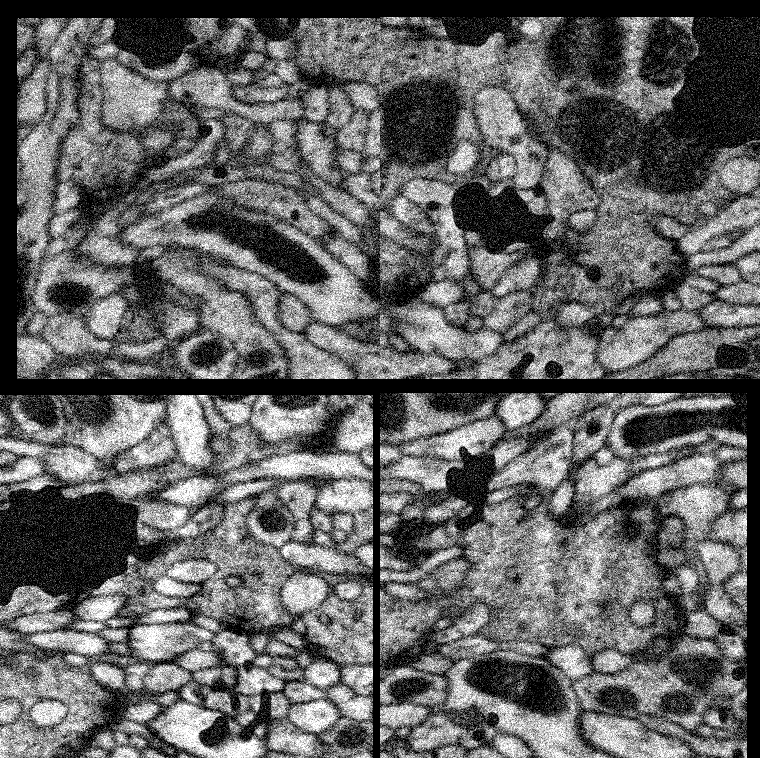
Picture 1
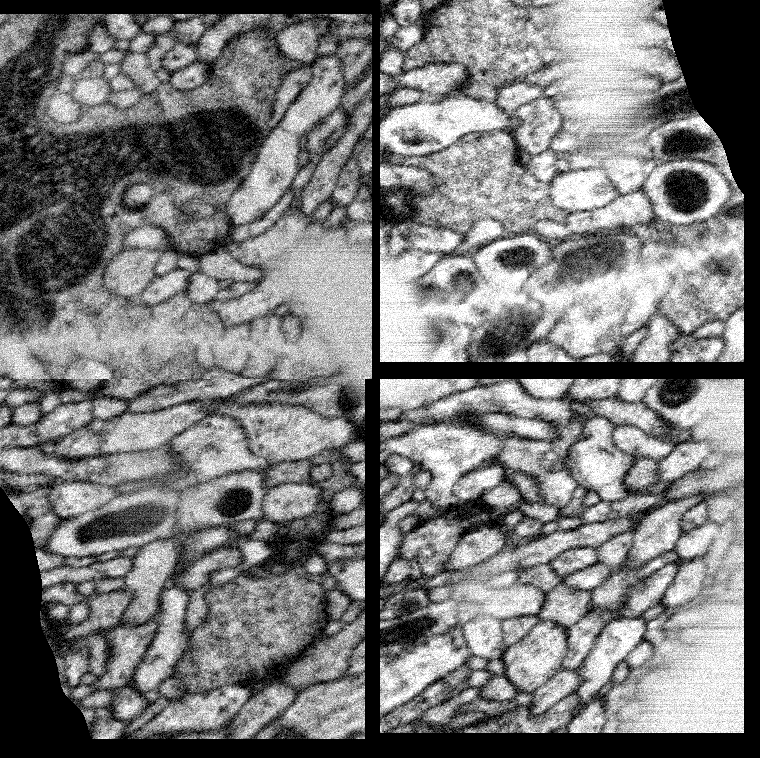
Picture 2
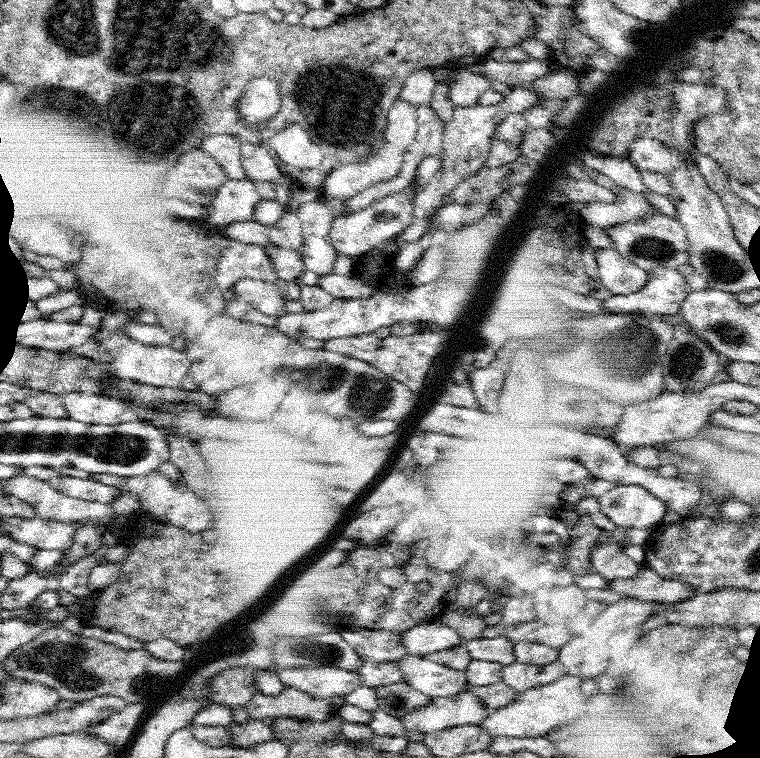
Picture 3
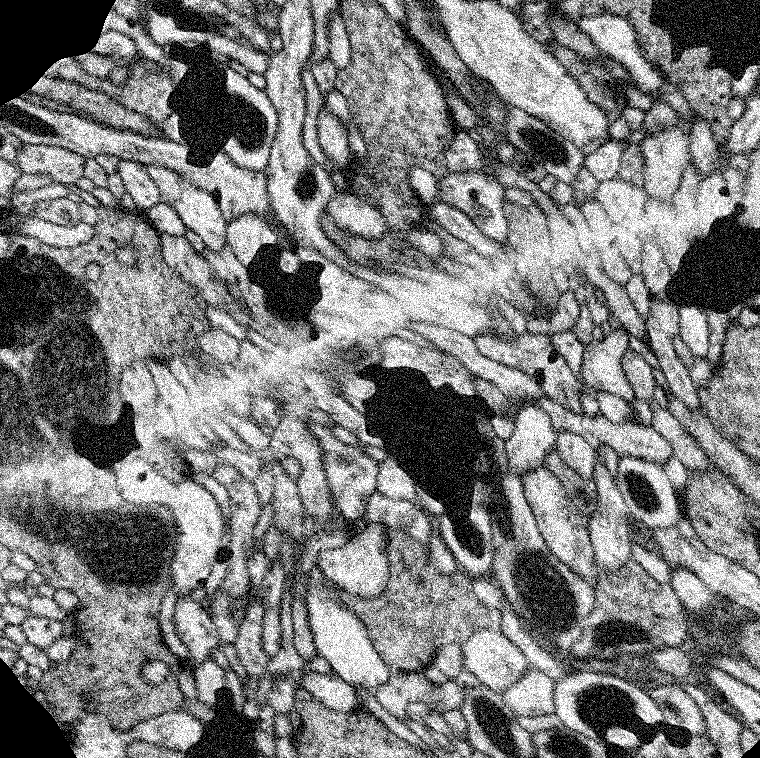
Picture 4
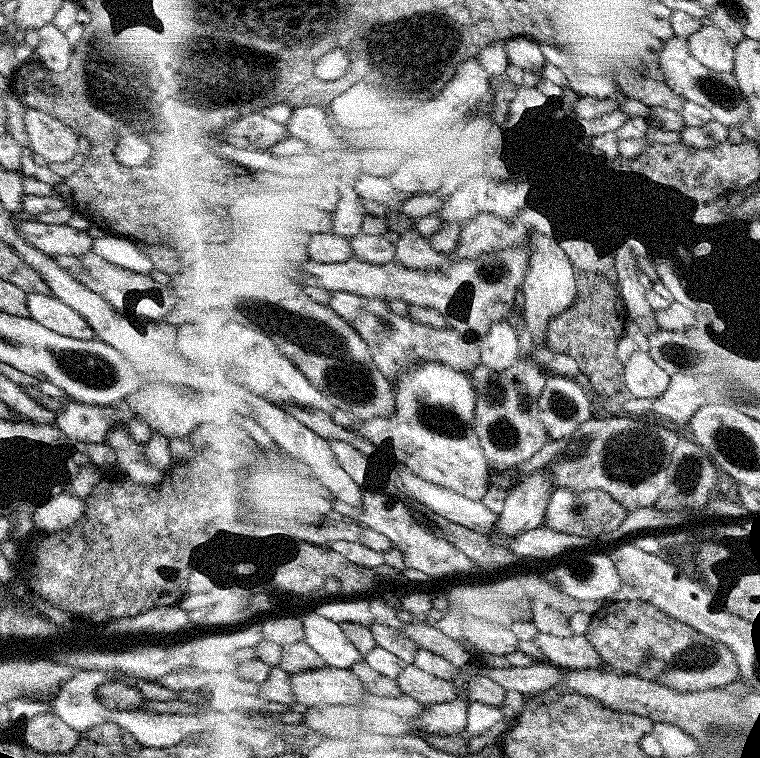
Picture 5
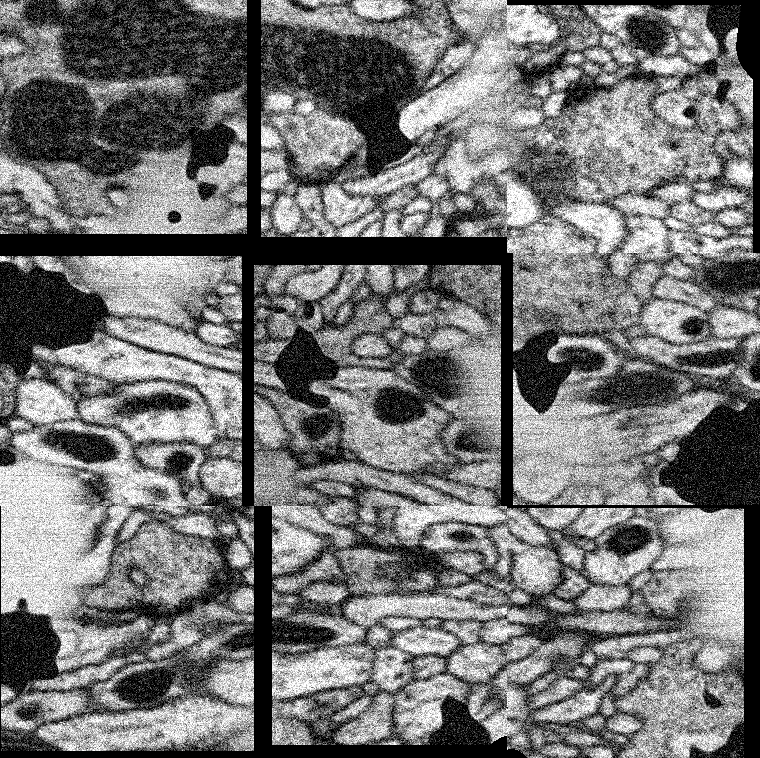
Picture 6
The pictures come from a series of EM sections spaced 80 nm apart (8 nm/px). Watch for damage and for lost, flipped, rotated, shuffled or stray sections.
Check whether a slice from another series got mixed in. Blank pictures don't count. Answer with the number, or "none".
none

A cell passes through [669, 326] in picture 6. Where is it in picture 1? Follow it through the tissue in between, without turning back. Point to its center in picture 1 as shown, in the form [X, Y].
[102, 321]

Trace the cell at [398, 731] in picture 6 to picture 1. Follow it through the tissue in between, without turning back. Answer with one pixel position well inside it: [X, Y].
[282, 737]

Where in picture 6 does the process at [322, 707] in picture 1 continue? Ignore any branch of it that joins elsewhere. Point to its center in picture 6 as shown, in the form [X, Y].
[420, 641]

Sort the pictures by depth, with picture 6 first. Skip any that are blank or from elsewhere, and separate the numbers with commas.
6, 2, 4, 5, 3, 1

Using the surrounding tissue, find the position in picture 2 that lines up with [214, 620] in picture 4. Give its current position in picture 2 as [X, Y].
[322, 114]

